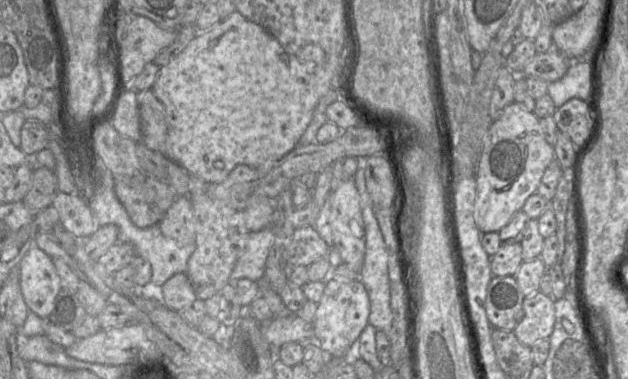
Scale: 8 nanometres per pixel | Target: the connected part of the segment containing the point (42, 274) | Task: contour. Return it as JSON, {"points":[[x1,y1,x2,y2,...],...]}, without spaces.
{"points":[[34,244,18,264,18,269,20,288,28,310,48,319,62,289,52,258]]}

